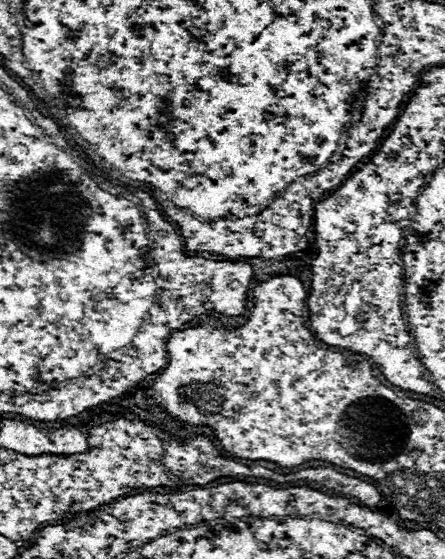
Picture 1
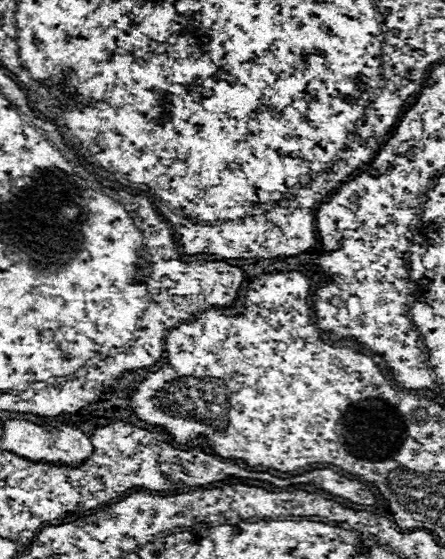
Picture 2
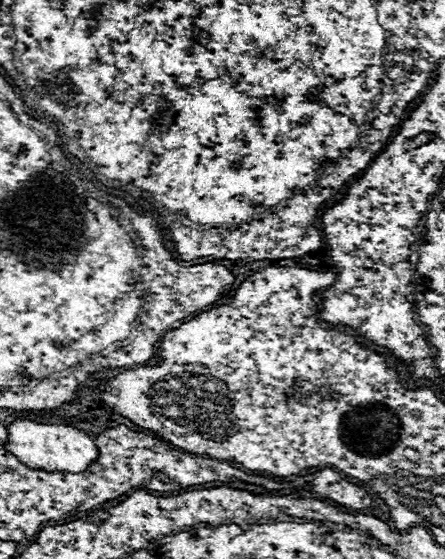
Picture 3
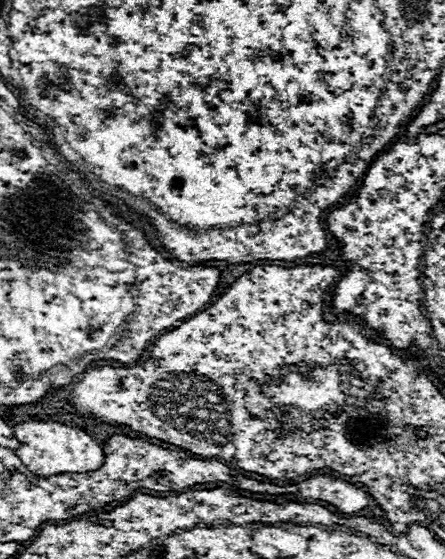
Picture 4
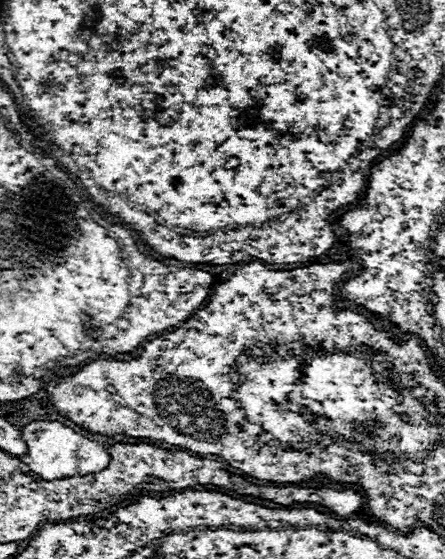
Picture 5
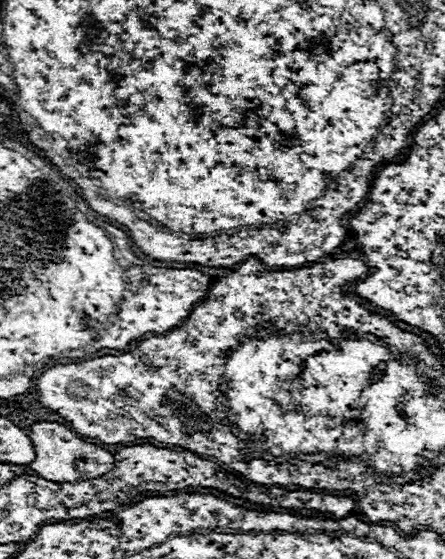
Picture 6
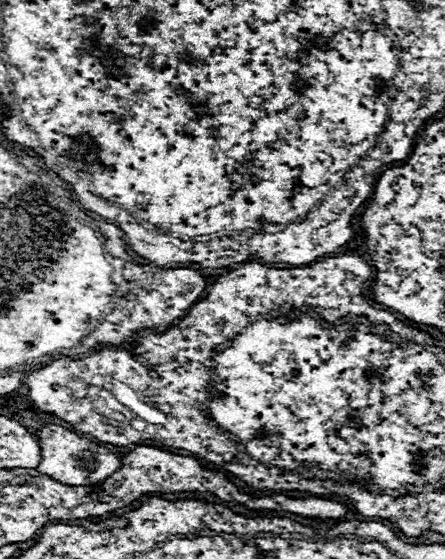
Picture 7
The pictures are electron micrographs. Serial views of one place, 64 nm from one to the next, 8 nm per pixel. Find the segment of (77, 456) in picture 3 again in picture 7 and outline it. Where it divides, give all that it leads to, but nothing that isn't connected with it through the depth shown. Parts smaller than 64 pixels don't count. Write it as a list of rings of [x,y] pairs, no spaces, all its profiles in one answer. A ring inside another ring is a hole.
[[[50,424],[44,426],[38,434],[38,442],[40,442],[40,450],[42,450],[42,460],[38,464],[38,472],[44,472],[46,476],[52,476],[54,480],[62,482],[62,484],[70,484],[70,486],[92,486],[92,484],[100,484],[102,480],[106,480],[108,476],[112,476],[120,466],[120,458],[116,454],[112,454],[110,450],[106,450],[102,444],[92,442],[88,438],[80,438],[78,434]]]

